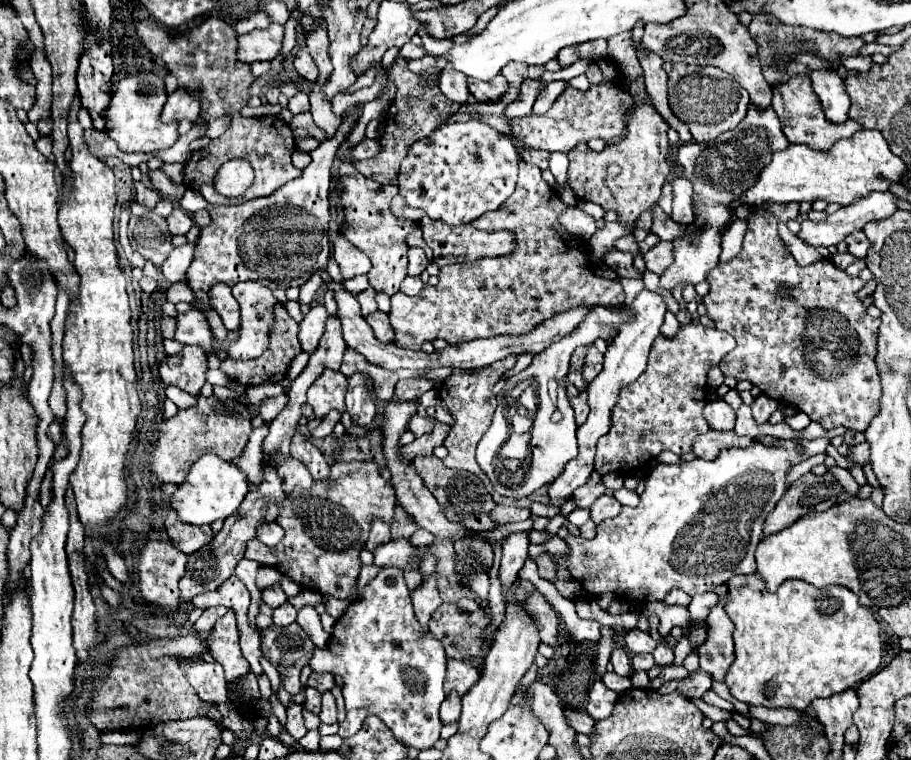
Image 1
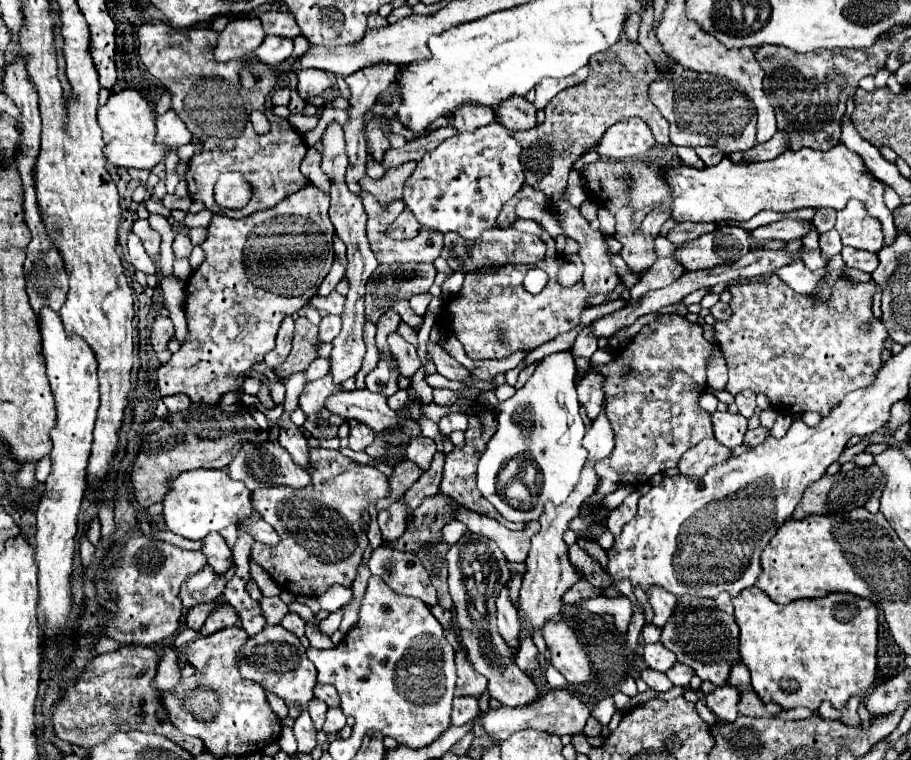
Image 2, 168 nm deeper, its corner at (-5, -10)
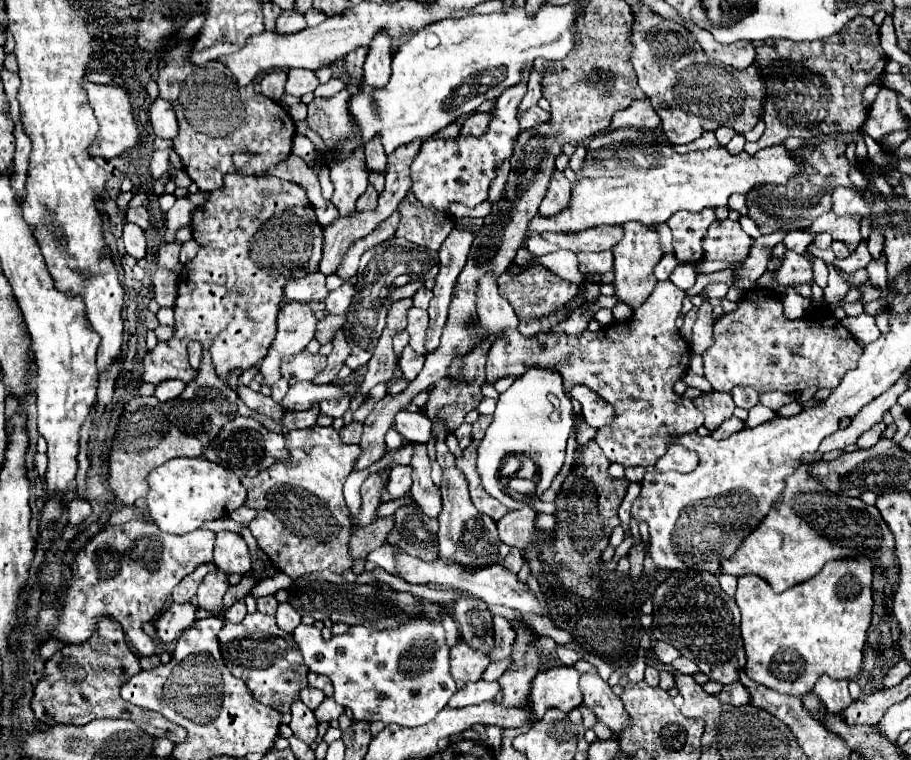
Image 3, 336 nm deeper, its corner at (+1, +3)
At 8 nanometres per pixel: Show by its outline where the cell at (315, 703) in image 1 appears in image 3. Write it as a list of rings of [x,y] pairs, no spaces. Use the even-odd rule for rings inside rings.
[[[305,687],[301,691],[301,701],[309,707],[309,709],[317,709],[321,705],[321,701],[325,699],[325,695],[321,693],[321,689],[315,689],[315,687]]]

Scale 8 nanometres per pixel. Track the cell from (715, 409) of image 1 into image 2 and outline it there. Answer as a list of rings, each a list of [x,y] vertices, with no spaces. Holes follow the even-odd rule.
[[[713,412],[711,414],[713,420],[713,430],[715,430],[715,438],[727,446],[727,448],[735,448],[741,446],[743,436],[747,432],[747,420],[741,414],[729,414],[729,412]]]

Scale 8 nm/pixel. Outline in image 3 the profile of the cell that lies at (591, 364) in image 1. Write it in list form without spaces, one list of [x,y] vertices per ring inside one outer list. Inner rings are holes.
[[[575,385],[569,391],[569,397],[581,403],[581,413],[585,421],[595,429],[607,425],[613,419],[613,407],[609,407],[601,397],[597,397],[597,393],[587,389],[585,385]]]

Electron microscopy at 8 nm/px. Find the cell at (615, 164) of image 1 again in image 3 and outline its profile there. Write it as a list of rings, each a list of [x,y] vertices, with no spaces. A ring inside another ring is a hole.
[[[633,221],[629,225],[621,225],[623,227],[623,237],[619,243],[615,243],[613,247],[613,255],[615,255],[615,285],[617,291],[615,295],[631,305],[635,309],[635,305],[641,305],[645,301],[645,297],[649,297],[649,293],[653,291],[657,279],[653,275],[653,267],[659,263],[663,251],[661,251],[661,243],[659,243],[659,231],[653,225],[643,225],[639,221]]]

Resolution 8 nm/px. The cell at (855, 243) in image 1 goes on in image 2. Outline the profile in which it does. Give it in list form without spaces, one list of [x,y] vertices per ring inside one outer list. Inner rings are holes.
[[[843,246],[841,256],[843,256],[845,266],[857,268],[857,270],[867,272],[867,274],[871,274],[879,266],[879,260],[877,260],[875,254],[869,254],[869,252],[863,252],[863,250],[851,250],[851,246]]]

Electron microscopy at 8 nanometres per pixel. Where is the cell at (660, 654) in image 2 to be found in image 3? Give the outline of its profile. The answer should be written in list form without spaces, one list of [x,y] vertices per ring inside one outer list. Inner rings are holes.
[[[657,641],[657,643],[653,645],[653,653],[657,655],[657,659],[659,659],[661,663],[667,663],[667,665],[679,657],[677,649],[673,649],[673,645],[663,643],[663,641]]]

